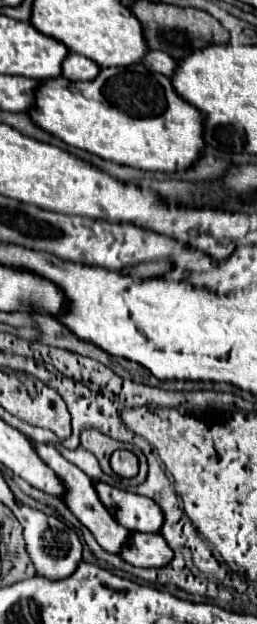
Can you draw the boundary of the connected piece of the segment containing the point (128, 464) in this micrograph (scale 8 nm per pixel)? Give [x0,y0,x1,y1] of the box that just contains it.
[110,450,138,478]

